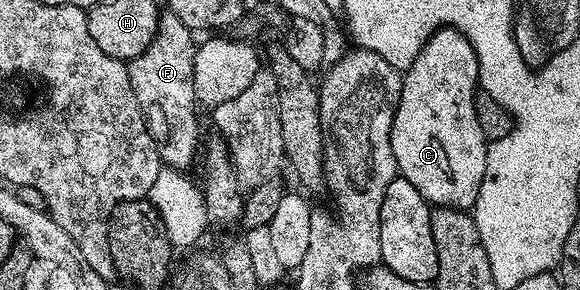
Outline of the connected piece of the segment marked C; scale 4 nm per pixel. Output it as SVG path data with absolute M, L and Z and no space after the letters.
M454 28L435 31L423 45L423 51L403 74L403 87L393 116L391 143L398 177L409 180L417 192L432 207L452 206L470 211L477 200L477 192L485 176L488 141L477 124L475 96L479 81L479 61L473 44L463 33Z

